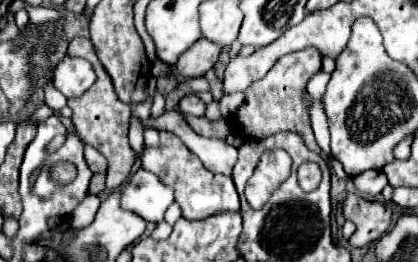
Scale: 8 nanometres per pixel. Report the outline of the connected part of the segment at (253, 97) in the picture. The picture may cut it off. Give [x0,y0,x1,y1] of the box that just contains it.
[234,47,322,153]

